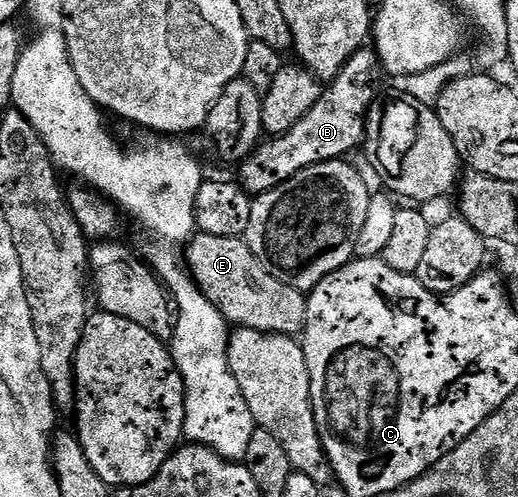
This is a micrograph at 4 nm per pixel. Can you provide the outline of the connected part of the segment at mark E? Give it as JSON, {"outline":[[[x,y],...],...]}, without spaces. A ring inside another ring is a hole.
{"outline":[[[195,234],[185,244],[185,266],[194,277],[194,284],[202,290],[204,297],[216,305],[219,313],[225,317],[227,324],[235,328],[247,327],[260,333],[273,335],[301,336],[306,326],[306,300],[303,292],[284,285],[252,253],[245,238],[212,237]]]}

